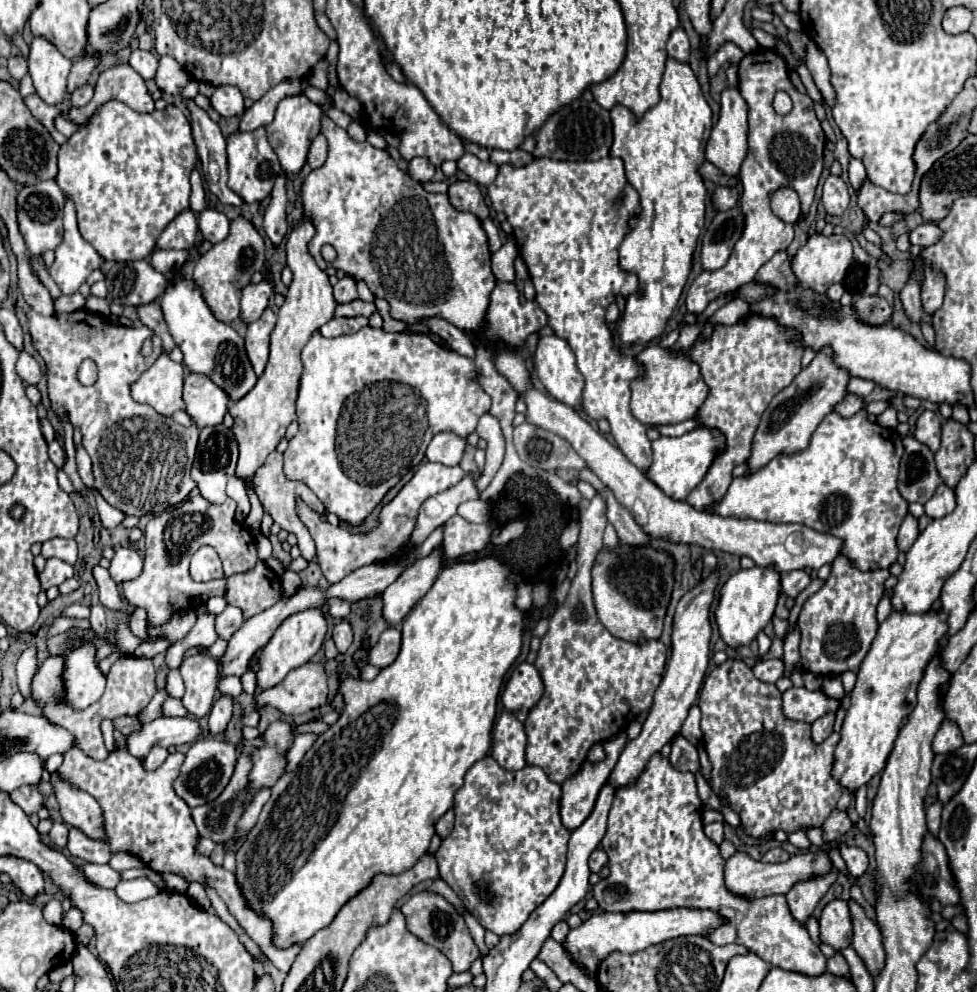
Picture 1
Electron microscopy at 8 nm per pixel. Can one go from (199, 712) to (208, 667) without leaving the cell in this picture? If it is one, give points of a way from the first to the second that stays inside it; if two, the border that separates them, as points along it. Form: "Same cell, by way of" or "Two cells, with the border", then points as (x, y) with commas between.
Same cell, by way of (200, 710)

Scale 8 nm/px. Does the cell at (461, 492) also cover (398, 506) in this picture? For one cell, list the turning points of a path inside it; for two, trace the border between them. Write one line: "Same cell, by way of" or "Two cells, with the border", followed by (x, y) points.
Two cells, with the border (411, 549), (411, 535), (416, 527), (422, 504), (428, 498), (448, 490), (452, 486), (456, 486), (458, 482), (464, 479), (467, 471)

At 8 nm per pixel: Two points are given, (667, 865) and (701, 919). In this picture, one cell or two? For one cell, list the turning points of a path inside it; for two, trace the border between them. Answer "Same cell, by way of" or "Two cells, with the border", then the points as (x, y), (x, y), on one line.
Two cells, with the border (603, 912), (655, 912), (656, 910), (667, 910), (670, 908), (713, 910), (720, 914), (720, 916), (723, 916), (727, 922), (707, 936)

